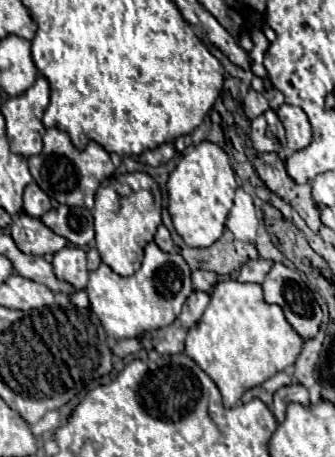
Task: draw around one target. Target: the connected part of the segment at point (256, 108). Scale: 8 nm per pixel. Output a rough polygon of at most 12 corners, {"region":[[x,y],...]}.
{"region":[[249,90],[243,110],[249,120],[269,110],[259,92]]}

